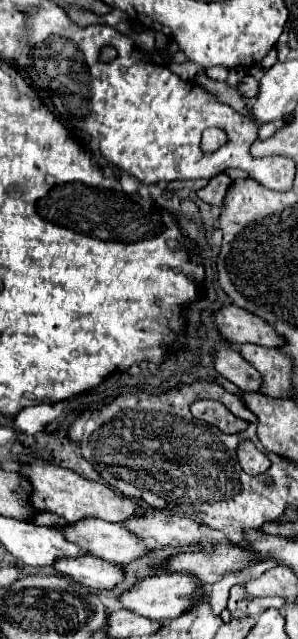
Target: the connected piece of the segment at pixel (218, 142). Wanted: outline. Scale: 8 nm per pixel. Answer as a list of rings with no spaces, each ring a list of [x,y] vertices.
[[[209,127],[203,131],[203,137],[201,137],[201,151],[203,153],[213,153],[217,151],[219,147],[223,147],[227,143],[227,133],[223,129],[217,129],[217,127]]]

